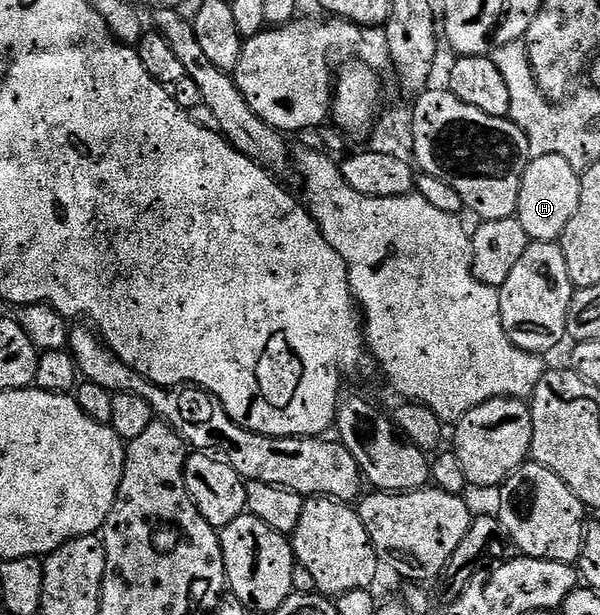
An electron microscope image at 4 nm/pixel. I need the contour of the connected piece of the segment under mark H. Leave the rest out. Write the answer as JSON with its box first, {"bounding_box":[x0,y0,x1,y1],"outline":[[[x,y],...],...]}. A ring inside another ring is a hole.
{"bounding_box":[516,154,582,244],"outline":[[[560,154],[534,156],[524,172],[524,182],[520,184],[520,202],[516,219],[524,226],[531,241],[553,244],[561,241],[568,222],[578,212],[582,194],[582,178],[579,169],[572,166]]]}

